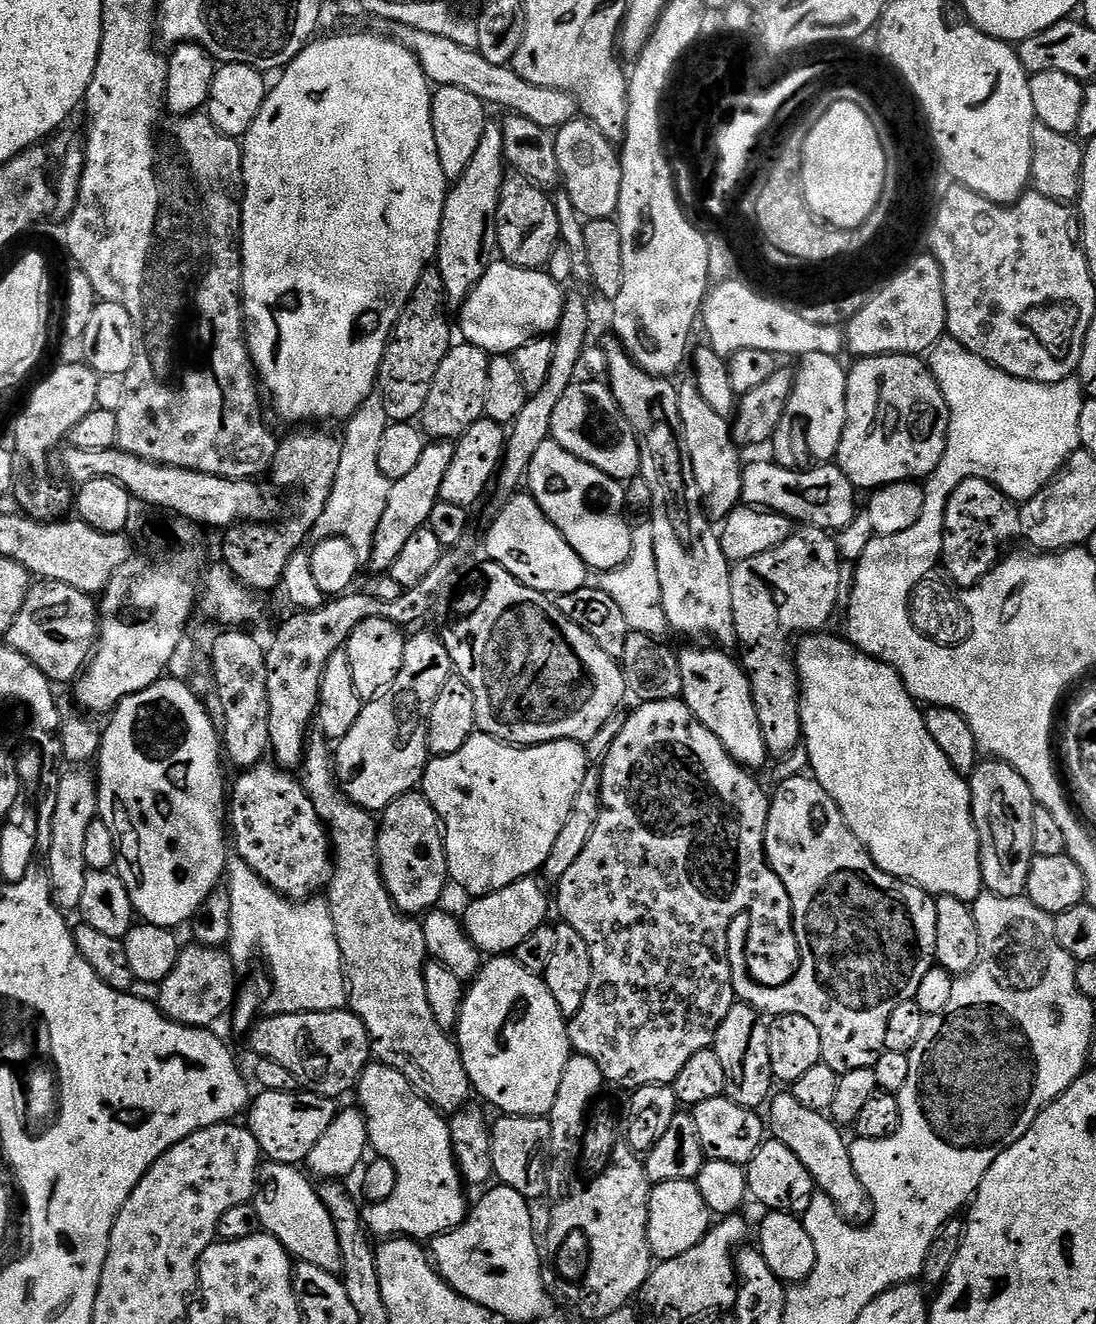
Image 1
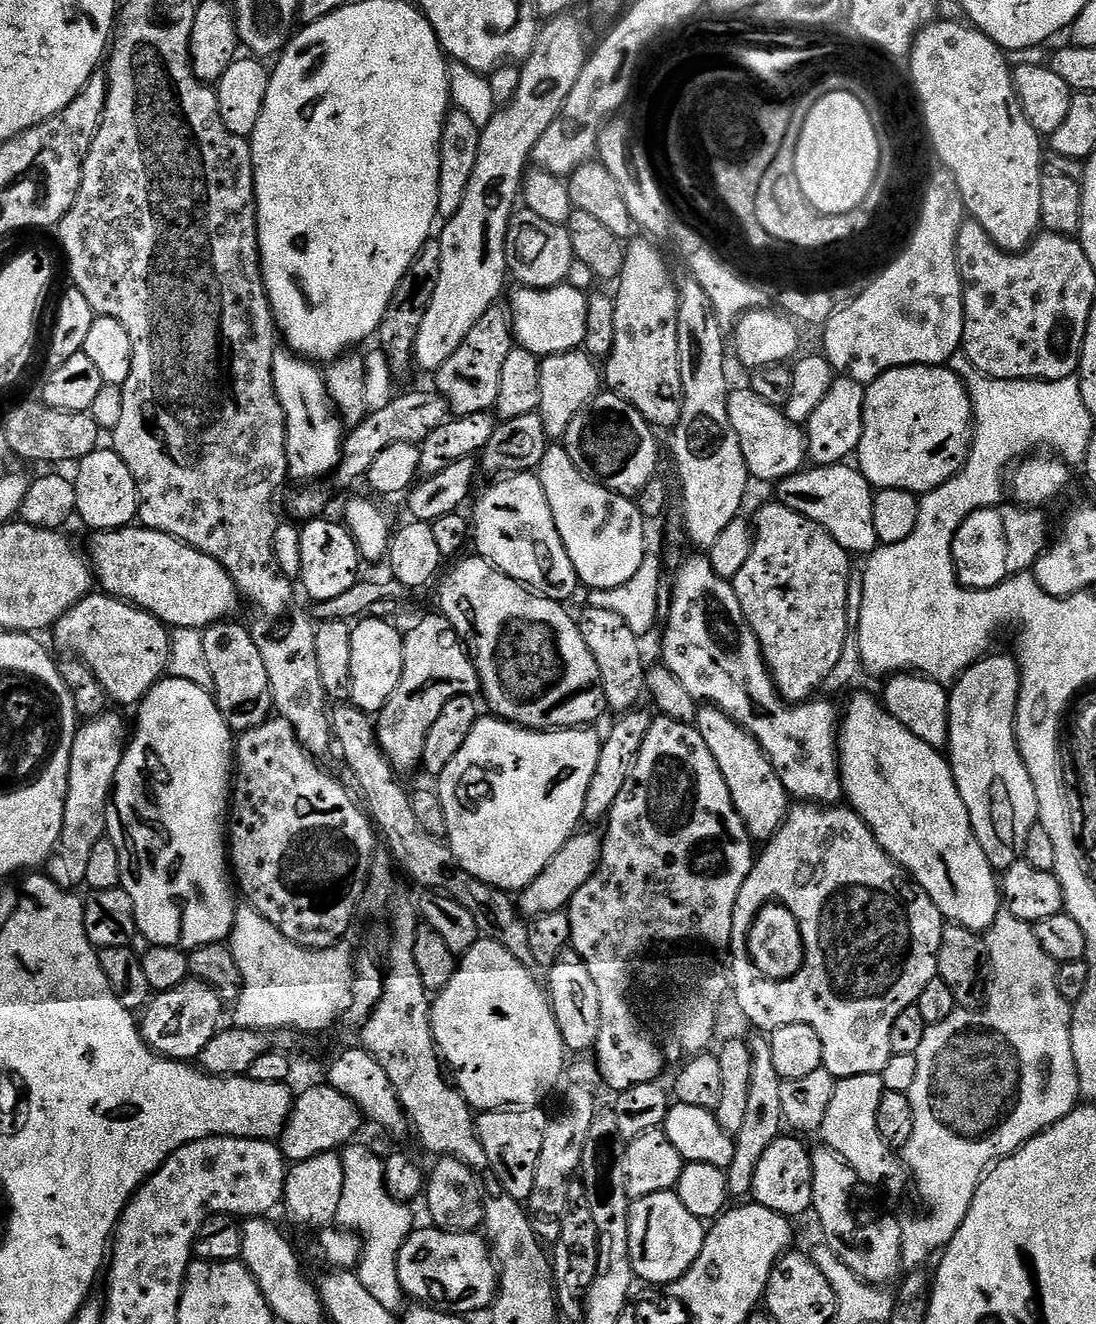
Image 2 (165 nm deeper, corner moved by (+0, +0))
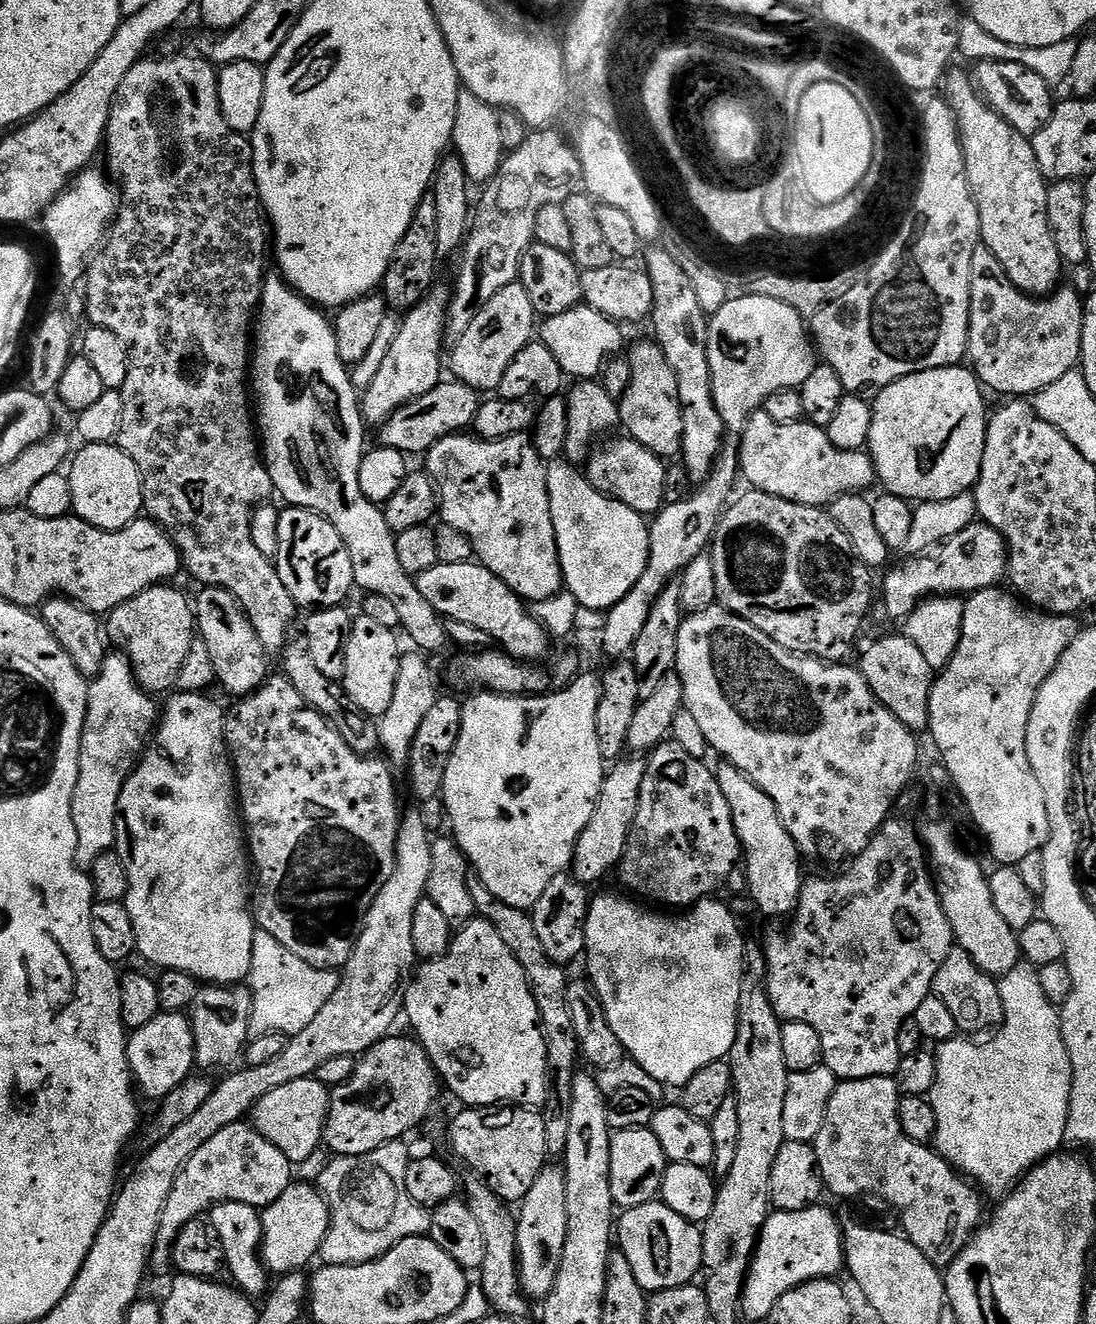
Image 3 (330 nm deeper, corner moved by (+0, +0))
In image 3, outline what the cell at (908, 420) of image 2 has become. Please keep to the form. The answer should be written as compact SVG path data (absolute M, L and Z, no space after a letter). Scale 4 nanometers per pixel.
M968 366L935 368L898 378L871 401L872 421L867 453L876 468L876 478L889 496L901 496L909 502L949 500L971 493L980 478L982 454L986 446L986 430L990 408L984 405L985 389Z

